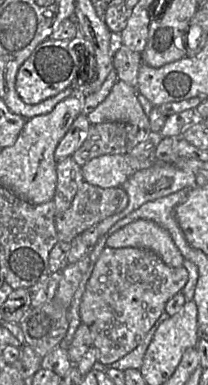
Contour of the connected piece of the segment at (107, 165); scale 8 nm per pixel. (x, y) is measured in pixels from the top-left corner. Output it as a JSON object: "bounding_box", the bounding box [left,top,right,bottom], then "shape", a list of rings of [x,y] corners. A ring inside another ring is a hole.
{"bounding_box":[81,154,162,188],"shape":[[[129,154],[125,155],[103,155],[100,157],[96,157],[89,162],[87,162],[85,165],[81,167],[82,174],[84,177],[84,181],[88,184],[98,186],[101,188],[113,188],[113,187],[121,187],[122,184],[135,172],[149,168],[153,165],[156,161],[162,161],[162,160],[156,160],[155,158],[145,158],[145,159],[138,159],[133,156],[130,156]]]}

